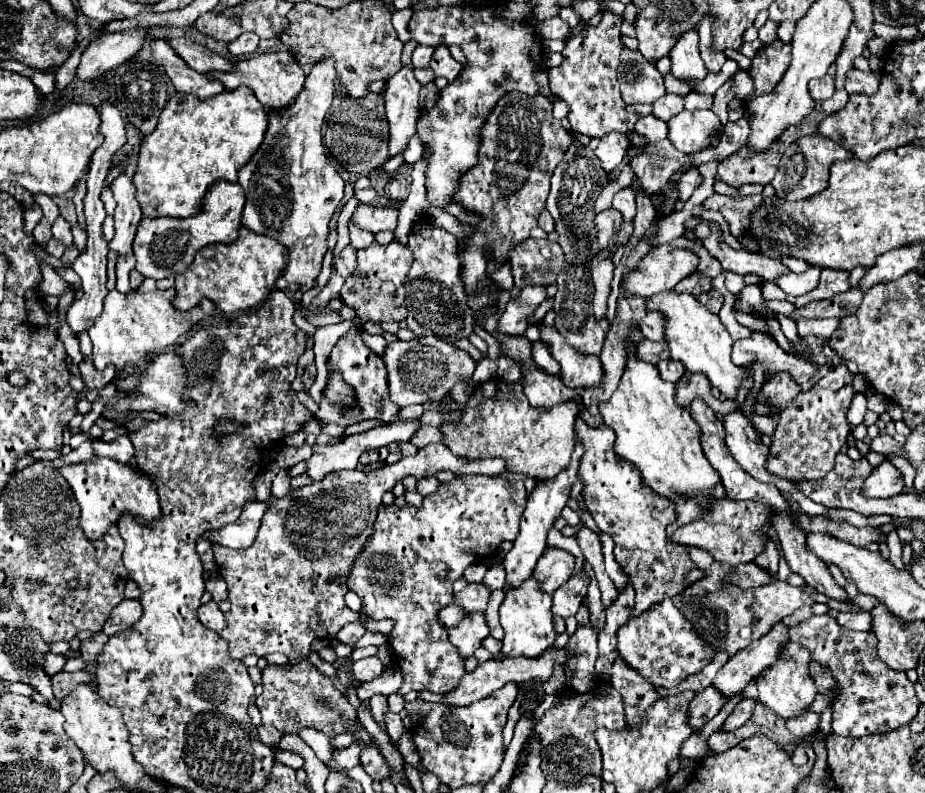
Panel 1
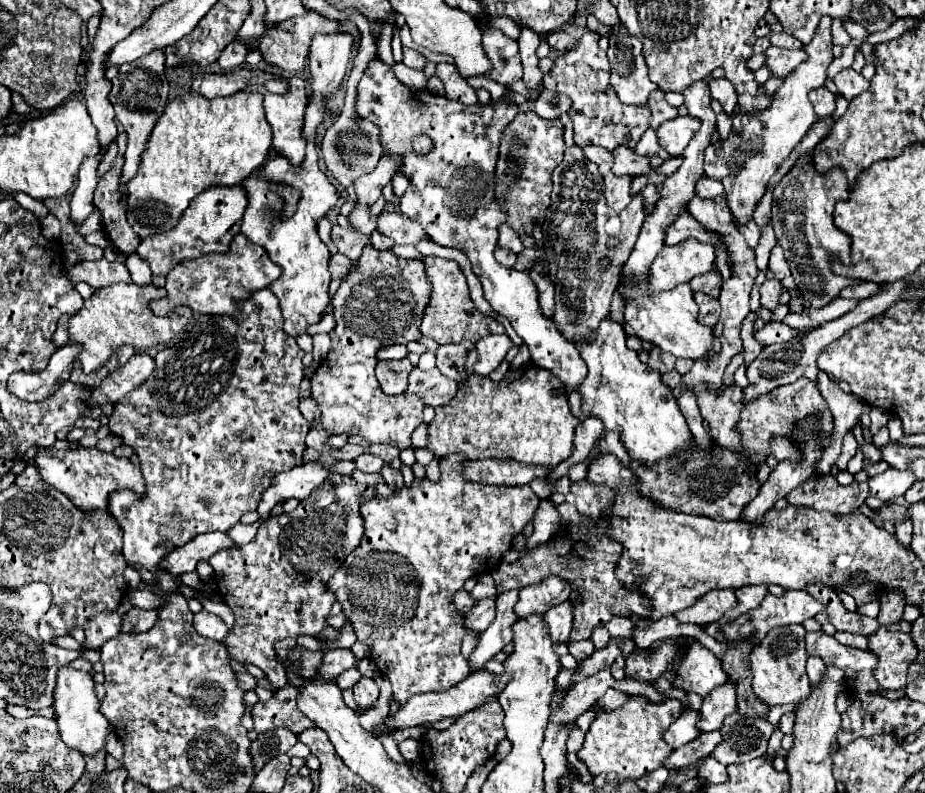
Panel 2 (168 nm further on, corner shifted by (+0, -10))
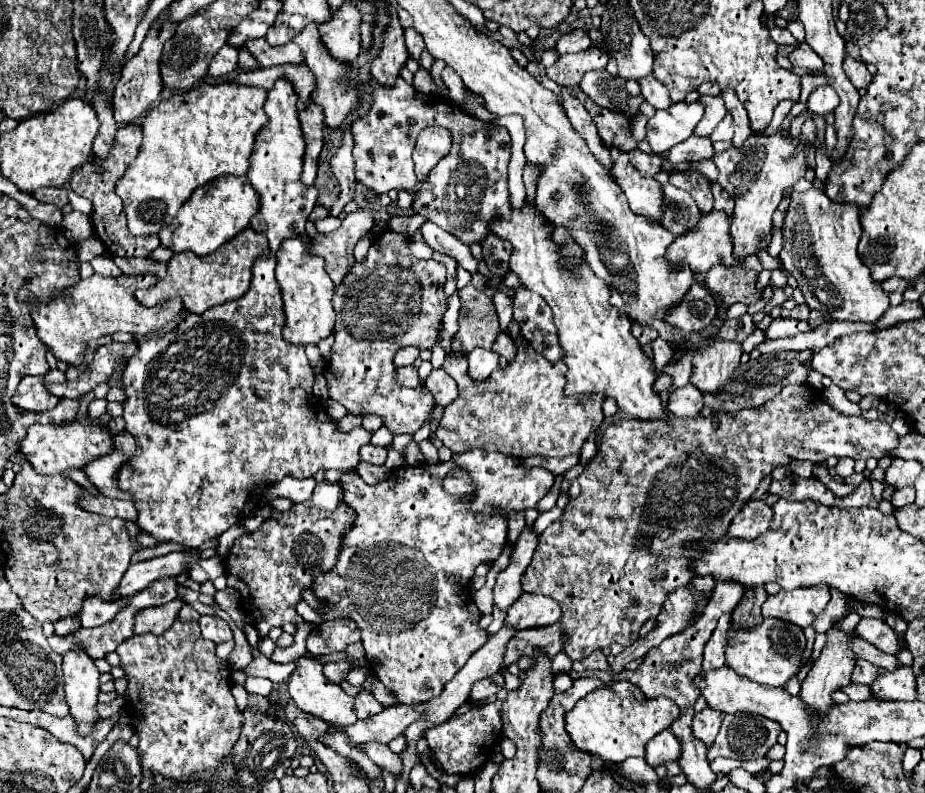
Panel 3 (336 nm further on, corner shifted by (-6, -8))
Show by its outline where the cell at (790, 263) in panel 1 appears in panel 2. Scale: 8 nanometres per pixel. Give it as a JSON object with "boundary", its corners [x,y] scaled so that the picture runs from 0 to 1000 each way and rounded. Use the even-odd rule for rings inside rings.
{"boundary":[[[839,309],[832,319],[832,332],[830,332],[830,339],[837,344],[839,352],[850,352],[854,349],[854,339],[852,339],[852,332],[850,332],[850,324],[848,324],[848,317],[843,309]]]}

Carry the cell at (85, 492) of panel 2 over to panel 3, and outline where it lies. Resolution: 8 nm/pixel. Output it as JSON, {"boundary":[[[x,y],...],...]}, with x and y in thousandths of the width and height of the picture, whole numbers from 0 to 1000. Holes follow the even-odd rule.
{"boundary":[[[95,526],[78,528],[74,533],[54,533],[54,536],[32,536],[28,551],[22,556],[22,571],[28,581],[48,599],[71,596],[74,591],[89,591],[95,581],[110,576],[121,569],[121,546],[106,533],[97,533]]]}

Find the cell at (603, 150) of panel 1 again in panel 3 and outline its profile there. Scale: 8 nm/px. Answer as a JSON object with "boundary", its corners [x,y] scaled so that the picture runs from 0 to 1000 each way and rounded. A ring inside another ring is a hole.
{"boundary":[[[685,188],[679,193],[681,206],[692,216],[696,223],[707,223],[716,213],[716,198],[707,193],[694,193],[692,188]]]}

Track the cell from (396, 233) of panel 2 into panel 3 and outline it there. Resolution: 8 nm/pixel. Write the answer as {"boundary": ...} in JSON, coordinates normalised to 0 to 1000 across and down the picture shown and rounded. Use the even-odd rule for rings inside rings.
{"boundary":[[[465,279],[458,281],[458,284],[454,286],[454,291],[456,291],[461,306],[463,306],[471,319],[484,322],[484,324],[493,327],[493,332],[495,332],[497,337],[502,337],[504,342],[508,342],[508,344],[515,344],[515,342],[517,342],[517,329],[510,324],[508,311],[502,309],[493,296],[489,296],[489,294],[480,291],[480,289],[476,289],[474,284],[467,284]]]}

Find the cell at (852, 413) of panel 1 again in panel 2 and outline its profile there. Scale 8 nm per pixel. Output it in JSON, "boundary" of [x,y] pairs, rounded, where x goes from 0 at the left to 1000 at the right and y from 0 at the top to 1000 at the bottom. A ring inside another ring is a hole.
{"boundary":[[[917,544],[917,546],[912,549],[912,564],[910,564],[910,574],[908,574],[906,584],[904,584],[904,589],[906,589],[906,591],[915,591],[915,584],[919,581],[919,576],[923,576],[925,564],[928,564],[928,559],[925,559],[925,554],[923,554],[923,546],[921,546],[921,544]]]}

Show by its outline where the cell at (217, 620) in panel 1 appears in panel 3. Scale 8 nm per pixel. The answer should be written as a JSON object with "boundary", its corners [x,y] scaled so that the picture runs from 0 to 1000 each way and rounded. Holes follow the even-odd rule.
{"boundary":[[[221,776],[221,778],[214,781],[214,786],[216,786],[221,806],[227,806],[231,811],[240,811],[240,808],[249,808],[251,806],[249,788],[242,781],[238,781],[238,778]]]}

